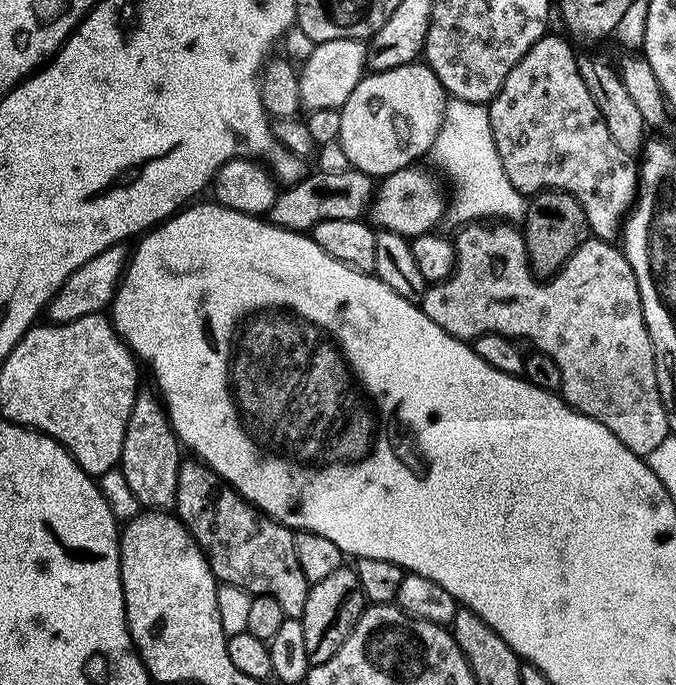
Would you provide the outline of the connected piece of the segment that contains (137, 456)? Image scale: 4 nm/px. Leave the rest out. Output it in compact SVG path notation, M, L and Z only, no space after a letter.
M142 412L135 417L126 434L124 453L120 459L122 475L130 490L134 490L134 498L138 498L141 509L168 510L176 500L180 482L182 486L182 462L180 466L180 456L176 453L177 445L174 443L173 433L167 427L160 428L154 413Z

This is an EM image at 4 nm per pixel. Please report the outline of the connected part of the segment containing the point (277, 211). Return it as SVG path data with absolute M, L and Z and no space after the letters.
M347 170L332 172L329 176L312 176L293 183L287 190L277 195L276 205L270 211L271 223L291 232L311 233L322 220L359 220L369 211L374 199L373 177L364 172Z

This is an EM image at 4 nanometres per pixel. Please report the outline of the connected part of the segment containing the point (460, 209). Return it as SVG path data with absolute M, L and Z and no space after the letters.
M452 100L446 109L444 128L436 139L436 148L444 148L448 160L460 156L460 201L456 204L456 216L464 220L460 222L480 222L488 218L484 216L504 216L500 218L518 220L516 222L525 219L526 198L506 178L496 149L496 136L492 133L492 117L485 105Z

